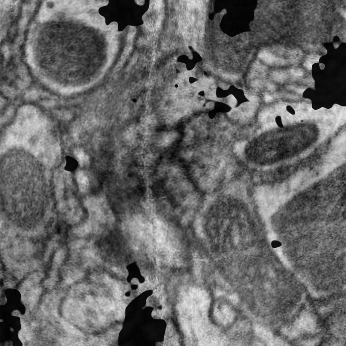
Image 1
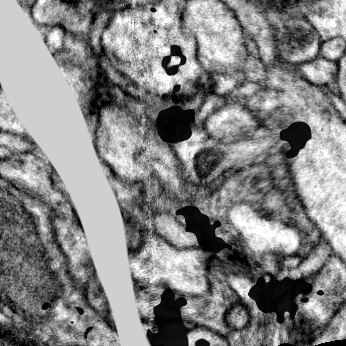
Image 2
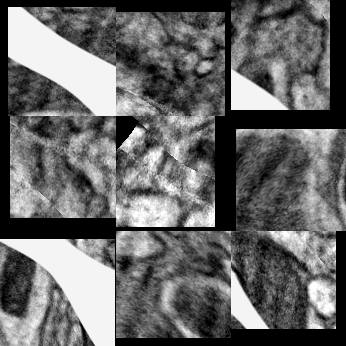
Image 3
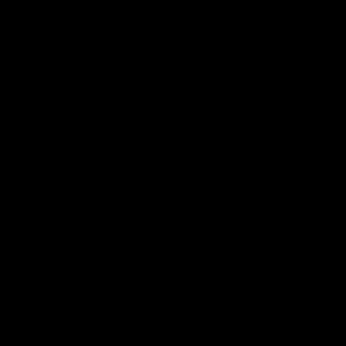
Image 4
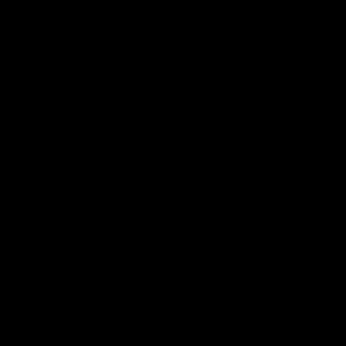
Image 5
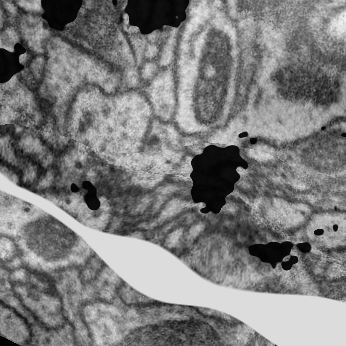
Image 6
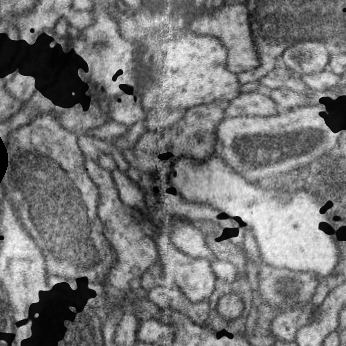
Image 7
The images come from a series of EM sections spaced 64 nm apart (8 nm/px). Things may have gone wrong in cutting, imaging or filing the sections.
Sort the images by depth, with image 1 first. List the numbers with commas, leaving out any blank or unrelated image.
1, 3, 6, 7, 2

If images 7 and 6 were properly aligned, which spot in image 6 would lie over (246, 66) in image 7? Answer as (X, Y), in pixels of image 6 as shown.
(120, 73)

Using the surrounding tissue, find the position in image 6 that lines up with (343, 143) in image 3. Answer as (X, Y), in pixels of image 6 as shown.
(234, 96)

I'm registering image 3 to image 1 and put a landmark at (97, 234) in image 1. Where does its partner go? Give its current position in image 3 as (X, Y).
(142, 41)

